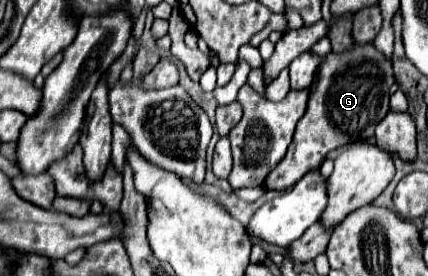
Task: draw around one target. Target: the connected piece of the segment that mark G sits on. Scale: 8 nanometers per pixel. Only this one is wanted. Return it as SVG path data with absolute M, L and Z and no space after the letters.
M356 44L342 54L330 52L328 62L324 62L324 66L320 66L316 74L308 110L296 126L294 140L288 146L288 154L268 174L268 178L262 184L264 190L288 190L306 172L320 168L328 152L358 140L372 138L374 128L388 112L392 84L392 64L372 44Z

